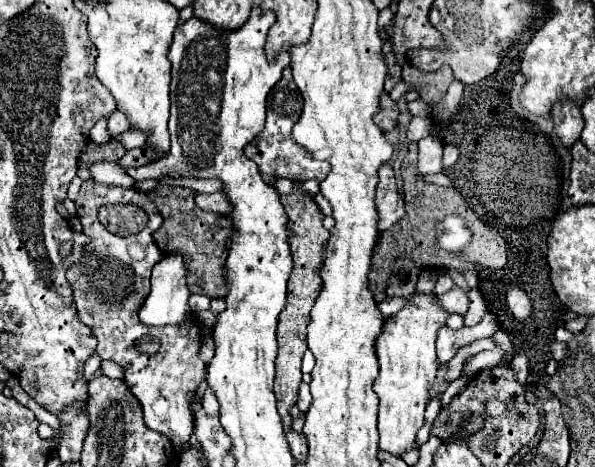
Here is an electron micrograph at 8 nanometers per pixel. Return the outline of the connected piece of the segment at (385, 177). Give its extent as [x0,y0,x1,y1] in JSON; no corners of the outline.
[376,164,406,230]

